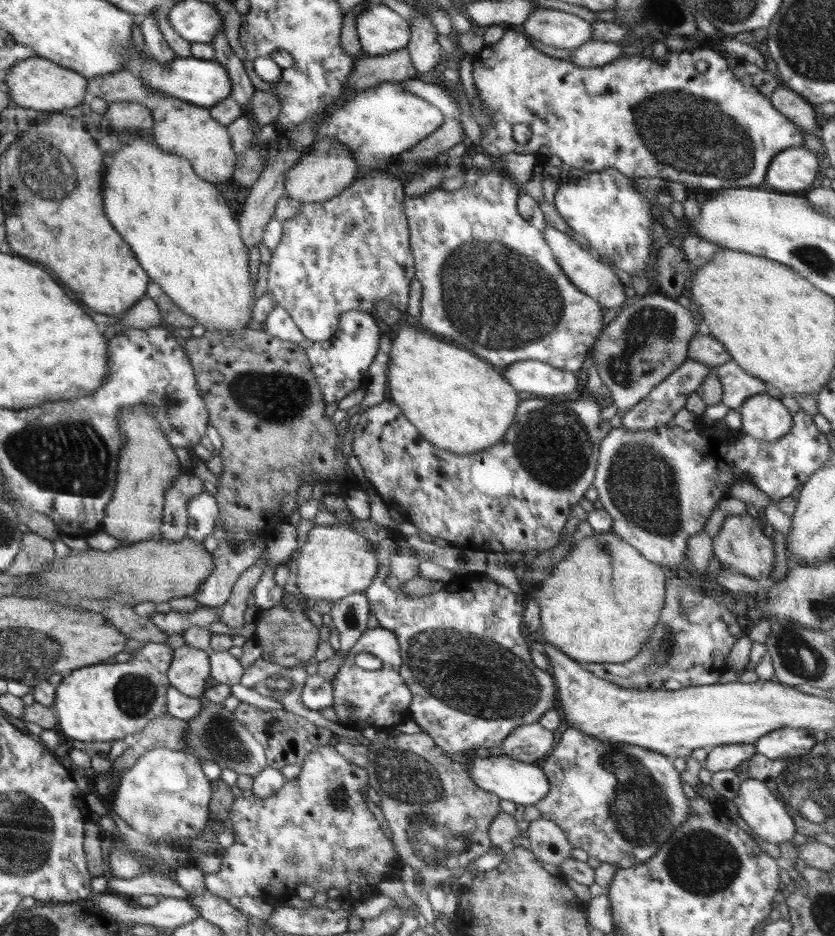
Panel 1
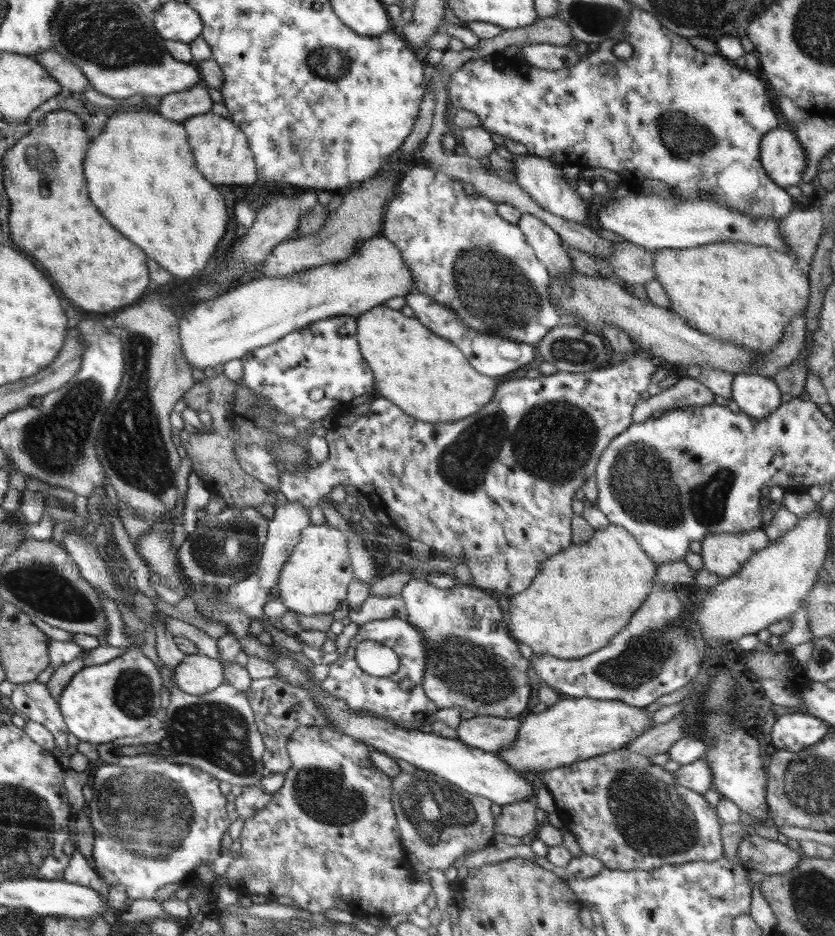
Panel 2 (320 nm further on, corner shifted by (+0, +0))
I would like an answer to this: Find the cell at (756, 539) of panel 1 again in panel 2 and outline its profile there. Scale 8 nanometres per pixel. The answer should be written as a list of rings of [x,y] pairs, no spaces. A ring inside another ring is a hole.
[[[762,528],[738,534],[711,534],[701,540],[703,568],[722,577],[732,576],[768,543]]]

